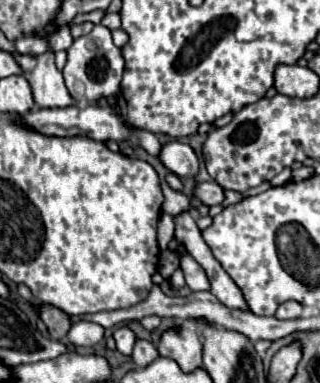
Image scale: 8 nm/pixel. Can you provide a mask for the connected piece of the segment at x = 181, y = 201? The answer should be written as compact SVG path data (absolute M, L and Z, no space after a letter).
M162 181L162 193L164 193L164 203L162 203L162 211L164 213L178 215L178 213L190 209L190 199L184 193L172 191L166 181Z

